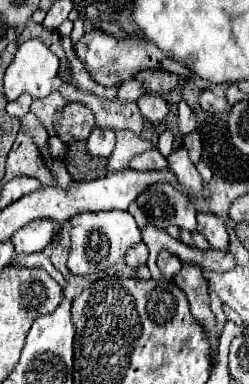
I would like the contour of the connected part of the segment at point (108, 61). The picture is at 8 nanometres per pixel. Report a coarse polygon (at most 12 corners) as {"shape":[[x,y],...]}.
{"shape":[[101,30],[75,44],[79,60],[103,86],[161,68],[191,74],[151,42],[119,42]]}

